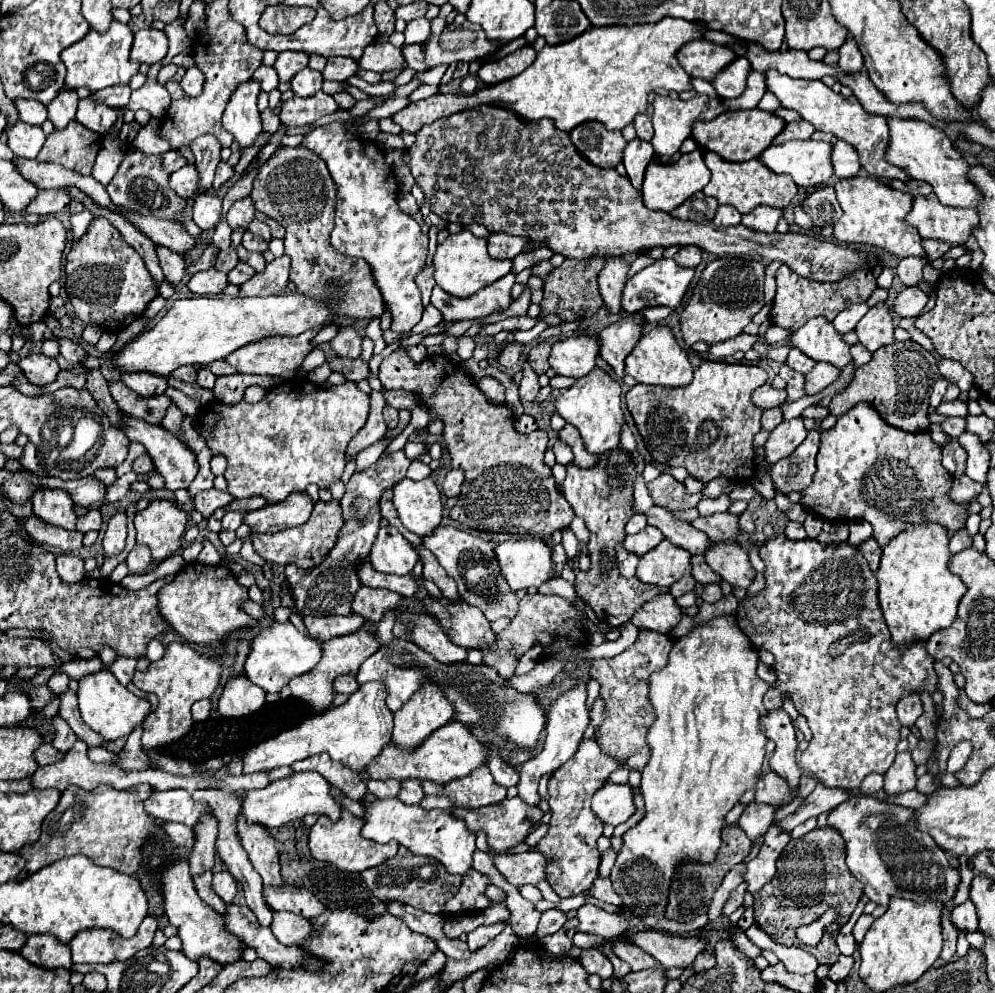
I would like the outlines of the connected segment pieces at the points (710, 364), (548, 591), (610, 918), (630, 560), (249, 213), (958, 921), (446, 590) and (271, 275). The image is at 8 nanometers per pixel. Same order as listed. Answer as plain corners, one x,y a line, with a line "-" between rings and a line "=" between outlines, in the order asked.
689,357
695,377
685,387
635,385
625,401
651,457
667,467
685,467
691,477
709,483
715,477
751,479
755,475
753,435
761,429
763,409
755,407
751,393
767,381
765,369
743,363
707,361
=
551,578
549,581
545,581
539,587
539,593
543,593
543,595
563,595
569,603
575,603
577,601
575,587
569,585
563,578
=
583,905
577,909
577,919
579,919
579,931
597,935
603,939
617,937
627,933
629,921
621,913
607,913
595,905
=
619,545
619,549
617,549
617,565
619,565
619,575
621,575
621,577
635,577
637,561
639,561
637,555
627,553
627,551
623,549
623,545
=
249,197
241,199
241,201
235,201
235,205
229,209
227,213
227,223
229,227
235,231
235,229
243,229
247,231
249,229
249,223
255,219
255,209
253,209
253,203
=
965,901
961,905
957,905
951,913
951,921
955,923
957,929
977,929
977,923
979,923
979,917
977,917
977,909
973,905
973,901
=
423,545
415,547
415,549
419,551
419,557
423,559
423,577
433,581
451,603
459,603
461,595
459,595
459,589
457,589
455,581
443,571
443,567
435,561
435,557
431,557
431,553
427,553
427,549
=
287,255
267,263
265,271
255,273
247,283
241,285
243,297
267,297
283,291
289,281
289,263
291,261

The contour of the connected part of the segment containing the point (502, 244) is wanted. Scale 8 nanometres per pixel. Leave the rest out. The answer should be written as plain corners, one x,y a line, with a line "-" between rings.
491,233
489,239
489,255
495,259
513,259
517,257
529,243
527,237
513,237
503,233

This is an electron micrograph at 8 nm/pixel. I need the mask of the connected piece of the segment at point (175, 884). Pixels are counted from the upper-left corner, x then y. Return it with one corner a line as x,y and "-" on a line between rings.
153,857
151,867
161,869
161,883
163,883
163,893
165,893
165,913
169,917
169,923
173,927
177,927
177,935
183,943
185,957
189,957
193,961
197,961
201,957
207,957
207,959
217,961
221,965
239,961
243,957
245,943
225,929
225,923
223,923
225,917
221,913
215,913
215,909
211,909
209,905
203,905
201,897
195,891
193,877
189,873
189,863
183,859
179,863
167,865
163,869
161,859

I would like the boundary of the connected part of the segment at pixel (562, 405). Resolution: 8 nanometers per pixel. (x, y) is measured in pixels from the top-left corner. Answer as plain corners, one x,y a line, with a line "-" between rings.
599,367
589,371
585,377
577,379
569,389
565,389
555,399
557,413
571,425
575,425
585,441
585,449
589,453
601,455
609,449
619,447
619,431
625,423
621,411
621,383
611,379
611,375

